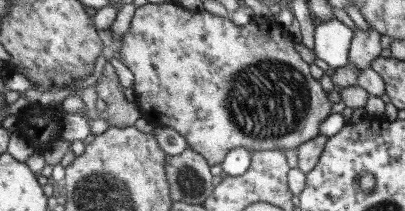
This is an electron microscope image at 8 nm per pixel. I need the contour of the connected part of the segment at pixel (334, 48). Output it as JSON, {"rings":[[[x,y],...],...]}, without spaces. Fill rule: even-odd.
{"rings":[[[336,18],[322,22],[316,26],[314,31],[315,57],[323,60],[333,69],[346,67],[350,59],[350,46],[353,31]]]}

